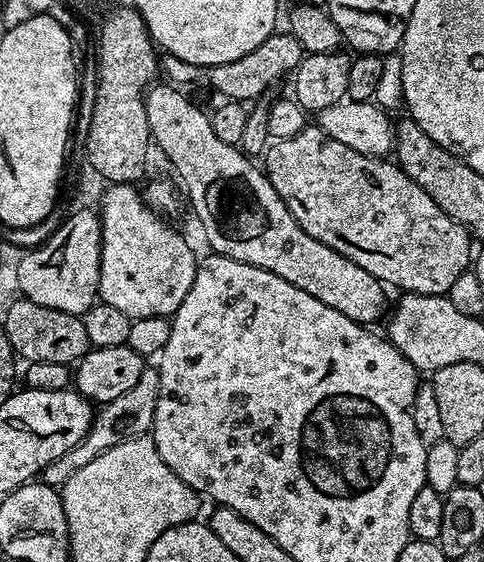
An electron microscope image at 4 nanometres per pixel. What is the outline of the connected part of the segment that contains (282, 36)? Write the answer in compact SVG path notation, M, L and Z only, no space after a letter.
M277 31L270 35L265 41L236 61L225 62L219 66L199 67L191 62L184 62L179 57L164 52L159 59L159 67L163 75L167 75L172 84L186 87L189 83L197 83L200 80L209 83L217 92L223 94L224 98L237 102L247 103L249 99L259 96L265 89L269 88L283 75L287 76L294 72L304 57L304 49L287 31Z

